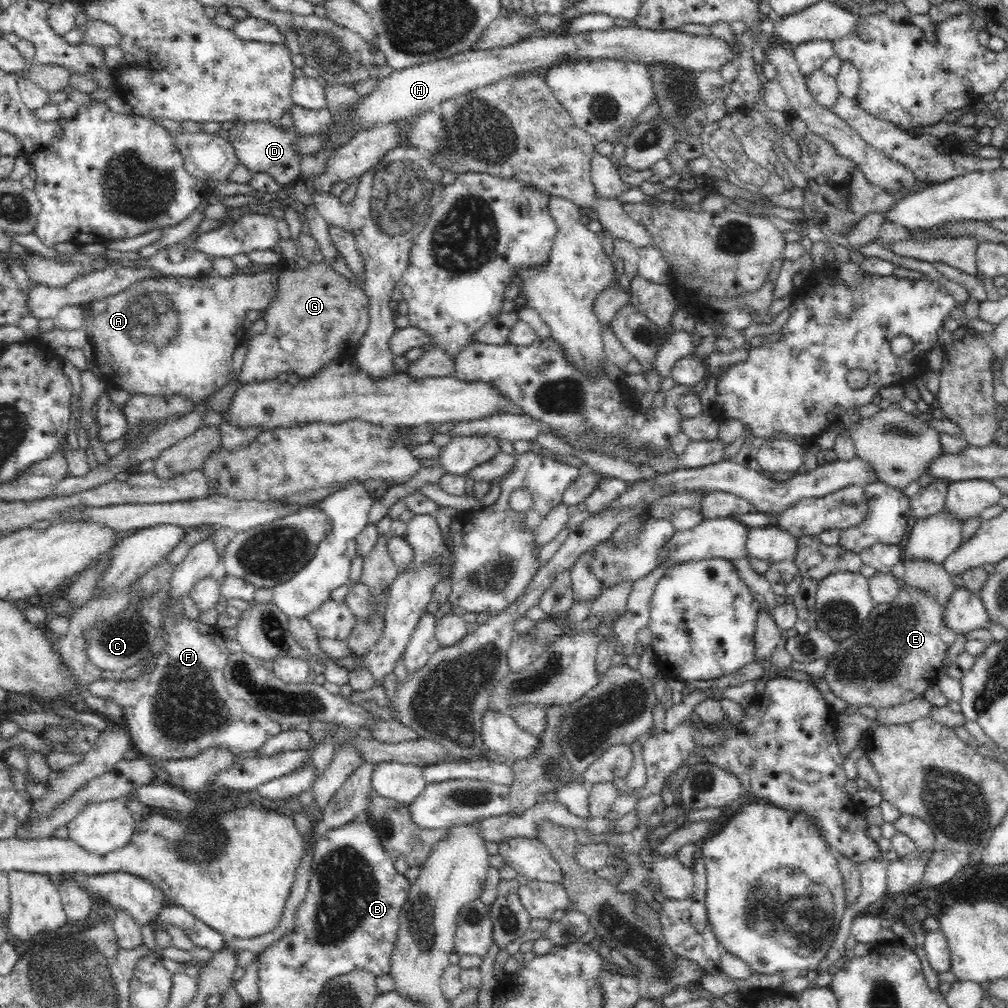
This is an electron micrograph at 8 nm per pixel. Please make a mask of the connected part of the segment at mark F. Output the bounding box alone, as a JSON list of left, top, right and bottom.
[89,612,283,761]

